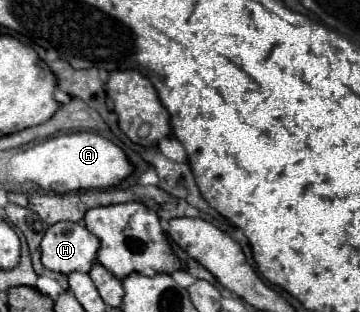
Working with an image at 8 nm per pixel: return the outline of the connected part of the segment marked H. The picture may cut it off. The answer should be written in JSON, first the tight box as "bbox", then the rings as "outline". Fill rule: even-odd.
{"bbox":[41,221,99,275],"outline":[[[63,221],[51,225],[41,241],[41,261],[55,273],[69,275],[73,271],[89,273],[97,259],[99,239],[81,223]]]}

